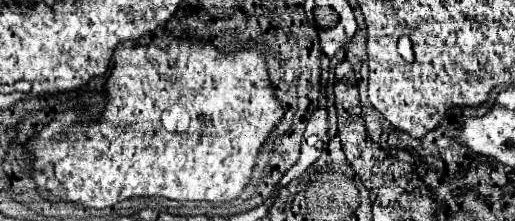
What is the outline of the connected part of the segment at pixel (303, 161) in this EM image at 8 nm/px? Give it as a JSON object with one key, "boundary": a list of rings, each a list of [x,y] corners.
{"boundary":[[[327,132],[326,136],[324,136],[324,140],[320,140],[320,136],[308,136],[308,138],[304,138],[303,136],[298,162],[296,162],[296,164],[294,164],[294,166],[284,174],[284,176],[282,176],[278,188],[284,188],[284,186],[290,184],[294,178],[300,178],[300,176],[306,172],[306,168],[310,168],[310,166],[320,158],[323,144],[326,141]]]}

